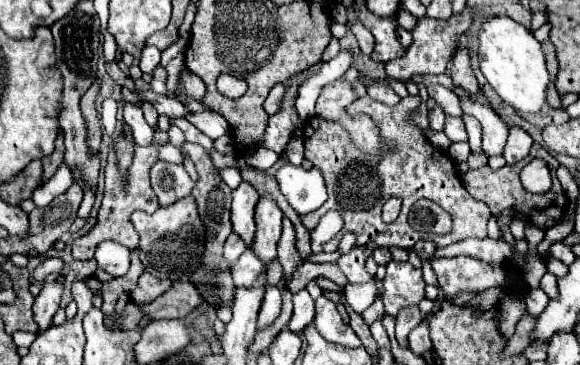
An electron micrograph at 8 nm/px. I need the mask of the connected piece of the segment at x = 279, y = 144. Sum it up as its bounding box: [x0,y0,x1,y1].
[257,63,323,155]

